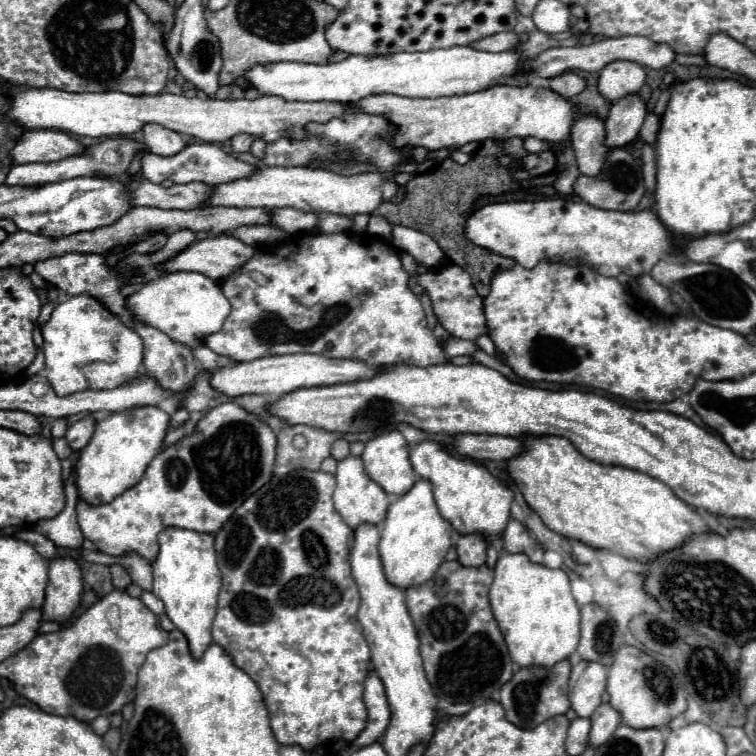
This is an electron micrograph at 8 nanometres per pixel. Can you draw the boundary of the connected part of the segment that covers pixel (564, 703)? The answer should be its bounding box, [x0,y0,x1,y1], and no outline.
[500,662,570,730]

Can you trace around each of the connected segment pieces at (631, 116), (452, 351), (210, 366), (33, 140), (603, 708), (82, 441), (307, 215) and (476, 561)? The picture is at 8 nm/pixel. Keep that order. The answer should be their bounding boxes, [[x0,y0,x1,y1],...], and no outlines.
[[606,94,646,148],[444,336,478,358],[192,346,236,370],[12,130,86,164],[588,704,620,748],[66,416,94,452],[270,208,318,234],[456,534,486,566]]

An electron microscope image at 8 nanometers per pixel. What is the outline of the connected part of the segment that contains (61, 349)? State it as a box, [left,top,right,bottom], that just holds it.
[42,294,140,396]

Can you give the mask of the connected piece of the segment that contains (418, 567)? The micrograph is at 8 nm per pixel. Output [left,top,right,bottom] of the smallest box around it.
[374,480,454,588]

